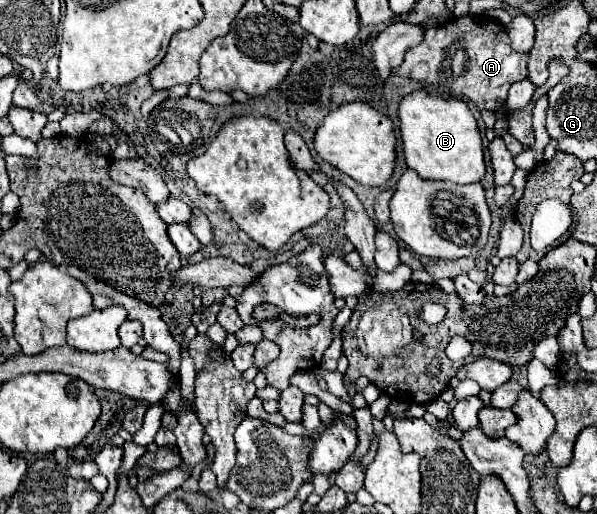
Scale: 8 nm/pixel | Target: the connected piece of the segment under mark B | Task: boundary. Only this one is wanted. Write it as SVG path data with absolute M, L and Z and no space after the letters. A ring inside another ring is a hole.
M421 89L413 91L399 103L399 131L407 167L413 167L423 179L449 179L465 185L485 175L479 127L463 99L443 99Z

